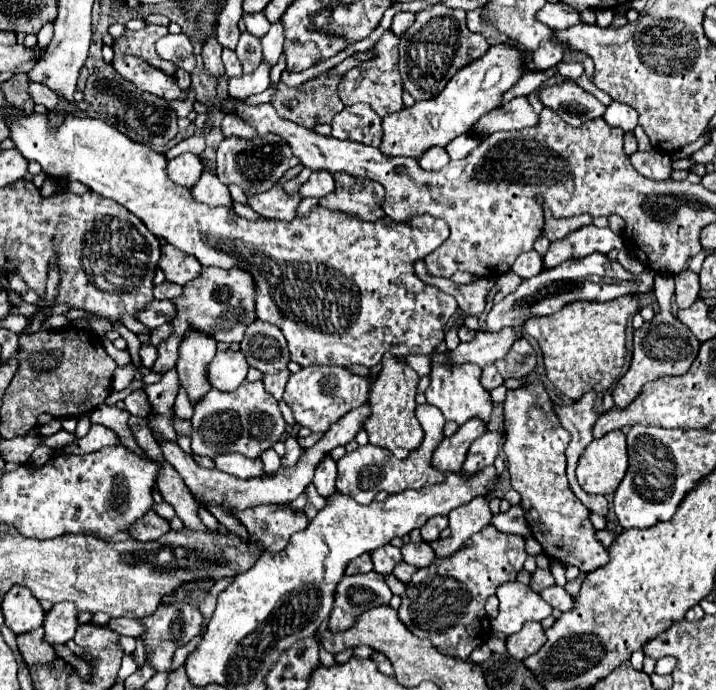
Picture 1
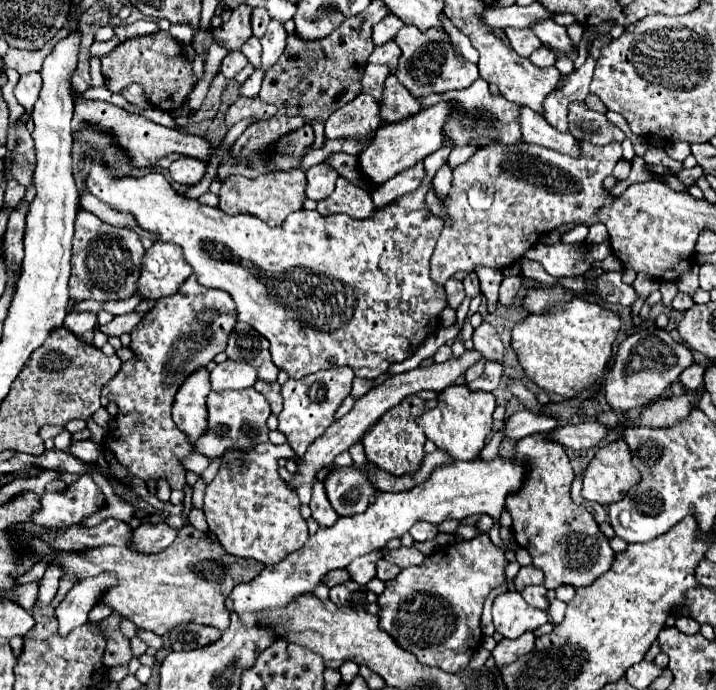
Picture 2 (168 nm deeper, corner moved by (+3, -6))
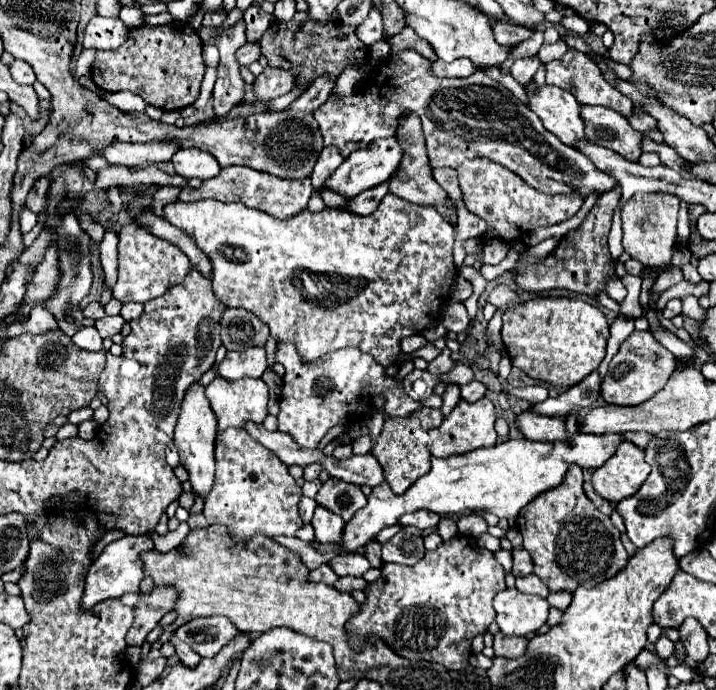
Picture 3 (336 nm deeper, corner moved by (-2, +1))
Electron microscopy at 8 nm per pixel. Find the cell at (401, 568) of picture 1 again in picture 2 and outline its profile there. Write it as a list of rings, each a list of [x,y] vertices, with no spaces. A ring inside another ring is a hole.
[[[382,560],[378,566],[378,578],[380,580],[384,580],[384,582],[388,582],[388,580],[392,580],[392,578],[396,578],[398,574],[400,574],[400,568],[396,566],[396,564],[392,564],[392,562],[388,562],[388,560]]]

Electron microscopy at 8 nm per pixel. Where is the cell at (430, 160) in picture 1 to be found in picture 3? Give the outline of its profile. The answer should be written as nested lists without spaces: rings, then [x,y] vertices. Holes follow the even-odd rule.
[[[381,183],[381,187],[373,187],[373,189],[369,189],[369,191],[363,191],[361,195],[355,195],[353,199],[349,199],[343,207],[339,207],[339,209],[343,209],[343,211],[349,211],[349,213],[353,213],[353,215],[371,215],[375,209],[377,209],[377,205],[379,205],[379,201],[383,199],[387,195],[387,187],[385,187],[385,183]]]

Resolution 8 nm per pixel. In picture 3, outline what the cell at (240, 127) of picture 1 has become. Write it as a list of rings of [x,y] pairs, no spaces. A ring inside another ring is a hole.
[[[265,67],[263,73],[255,79],[253,89],[259,99],[275,99],[289,93],[297,85],[297,73],[289,69]]]

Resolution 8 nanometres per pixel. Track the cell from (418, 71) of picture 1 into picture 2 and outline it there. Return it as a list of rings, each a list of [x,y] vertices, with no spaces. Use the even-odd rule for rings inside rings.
[[[404,26],[396,34],[394,42],[402,50],[400,60],[398,60],[398,68],[396,68],[396,78],[408,88],[408,92],[418,102],[422,98],[426,98],[428,94],[446,94],[450,90],[466,88],[476,78],[480,78],[478,66],[468,62],[462,54],[458,54],[452,48],[452,40],[450,40],[448,32],[444,32],[440,28],[430,28],[430,30],[422,32],[416,26]]]

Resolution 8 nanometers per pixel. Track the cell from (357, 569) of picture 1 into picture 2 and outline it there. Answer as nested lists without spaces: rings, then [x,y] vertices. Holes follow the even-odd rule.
[[[334,570],[332,574],[328,574],[328,578],[324,578],[324,584],[326,584],[328,588],[332,588],[332,586],[344,584],[344,582],[348,582],[348,580],[350,580],[348,570]]]

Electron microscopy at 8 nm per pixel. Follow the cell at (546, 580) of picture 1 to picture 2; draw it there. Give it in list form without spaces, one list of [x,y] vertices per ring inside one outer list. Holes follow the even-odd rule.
[[[522,566],[518,576],[514,578],[516,582],[516,590],[522,592],[526,586],[532,586],[532,584],[542,584],[544,582],[544,572],[534,568],[534,566]]]

